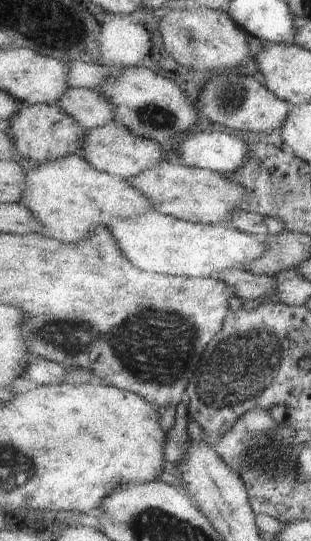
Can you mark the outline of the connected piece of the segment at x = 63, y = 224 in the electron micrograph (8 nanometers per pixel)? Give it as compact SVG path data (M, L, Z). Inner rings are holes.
M77 154L39 163L27 172L22 186L23 205L27 205L39 221L43 221L43 235L67 243L87 239L89 229L93 231L95 225L105 225L109 217L131 219L151 211L153 205L145 194L133 187L128 178L98 170Z

